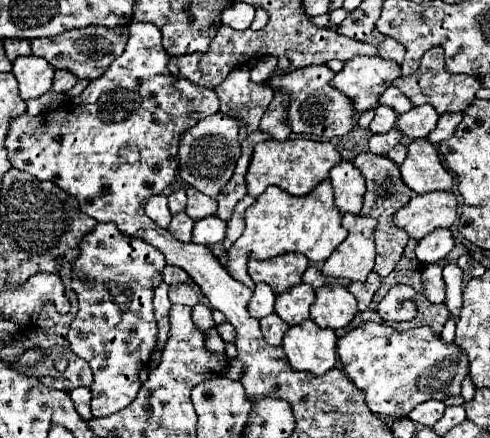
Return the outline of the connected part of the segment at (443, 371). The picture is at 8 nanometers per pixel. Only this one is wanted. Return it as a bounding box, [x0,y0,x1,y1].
[337,322,469,418]

